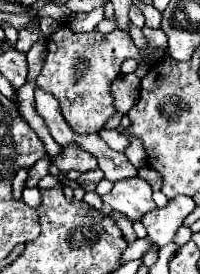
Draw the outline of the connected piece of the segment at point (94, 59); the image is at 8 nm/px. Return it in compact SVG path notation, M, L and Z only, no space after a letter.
M63 26L47 40L47 58L41 74L37 76L37 88L53 94L59 100L61 114L75 132L99 132L117 112L111 96L111 84L119 78L121 62L125 58L139 58L137 46L127 32L113 30L111 34L99 34L95 30L77 34Z

